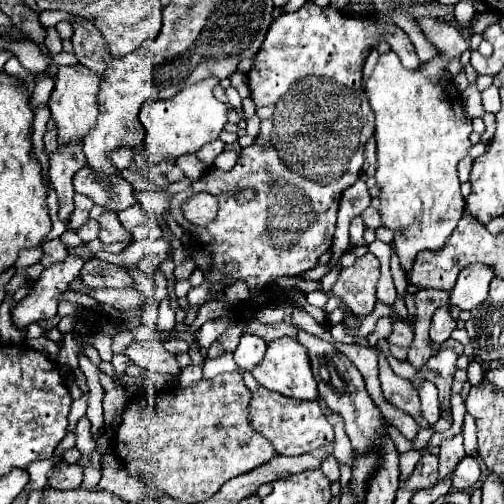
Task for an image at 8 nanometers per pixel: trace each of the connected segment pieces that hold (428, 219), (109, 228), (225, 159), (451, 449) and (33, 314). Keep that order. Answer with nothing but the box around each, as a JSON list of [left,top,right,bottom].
[[364,18,472,272],[100,210,132,244],[214,150,238,170],[440,436,466,482],[12,256,84,330]]

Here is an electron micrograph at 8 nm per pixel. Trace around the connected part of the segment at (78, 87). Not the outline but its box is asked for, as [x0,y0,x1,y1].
[50,64,100,146]

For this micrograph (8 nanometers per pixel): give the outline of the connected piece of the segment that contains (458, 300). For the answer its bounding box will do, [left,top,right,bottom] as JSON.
[448,264,494,310]

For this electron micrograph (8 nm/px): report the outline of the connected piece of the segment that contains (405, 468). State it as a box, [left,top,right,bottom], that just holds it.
[400,450,420,482]

